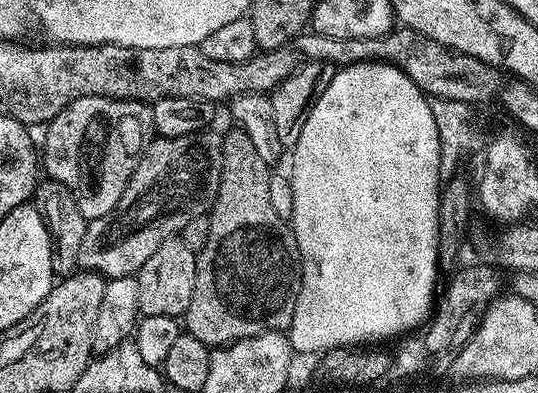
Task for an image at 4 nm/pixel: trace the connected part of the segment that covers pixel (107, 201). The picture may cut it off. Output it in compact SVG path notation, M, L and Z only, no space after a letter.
M82 96L46 125L47 137L41 140L41 164L46 175L64 184L75 196L77 210L86 220L93 221L109 214L121 202L121 194L133 174L143 149L153 136L151 109L142 100L111 100L107 96Z

